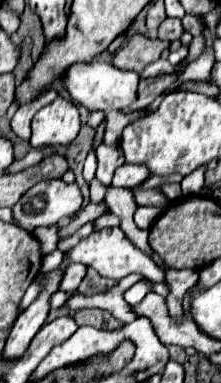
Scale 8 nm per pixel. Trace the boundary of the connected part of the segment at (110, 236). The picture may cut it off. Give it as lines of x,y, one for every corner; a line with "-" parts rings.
106,228
106,230
92,232
88,238
80,240
78,246
70,248
66,252
66,256
68,256
68,262
80,262
84,266
90,266
90,268
98,270
100,276
110,278
110,280
122,280
124,276
138,272
150,282
164,282
162,270
150,260
150,256
144,256
142,250
134,248
134,244
128,240
128,236
120,228

